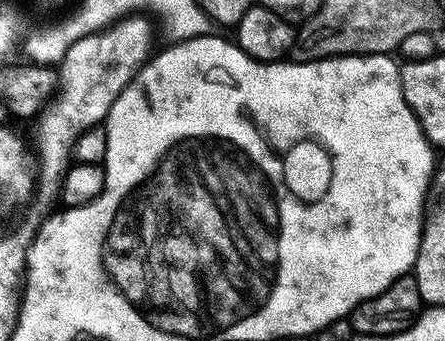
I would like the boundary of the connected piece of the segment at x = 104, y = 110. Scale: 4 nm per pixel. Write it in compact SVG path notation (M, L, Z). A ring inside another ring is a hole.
M144 16L121 18L115 26L109 26L108 29L101 30L99 34L91 34L78 40L65 52L64 59L58 63L58 89L35 123L35 125L37 124L36 154L40 157L40 170L38 166L38 189L34 194L34 202L37 202L38 205L48 206L52 201L54 203L57 201L64 174L67 173L70 165L70 148L75 147L76 138L88 127L103 123L114 100L118 100L120 93L136 77L136 71L143 69L145 63L148 62L154 50L151 24L153 25Z

